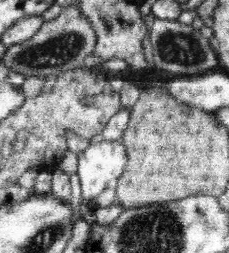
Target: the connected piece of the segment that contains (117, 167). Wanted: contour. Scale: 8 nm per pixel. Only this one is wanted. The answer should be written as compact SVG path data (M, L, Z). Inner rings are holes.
M121 139L101 141L89 144L89 146L81 153L78 153L77 175L79 175L79 183L81 185L81 195L83 204L89 204L91 200L96 198L105 188L112 187L116 181L123 175L128 155L125 144Z

